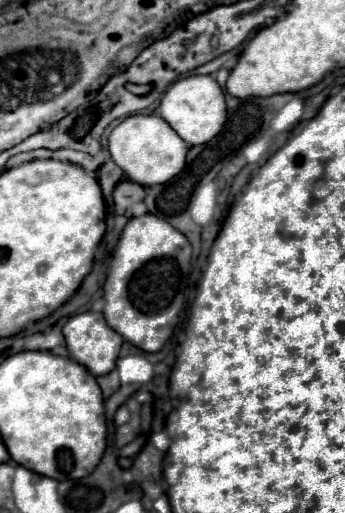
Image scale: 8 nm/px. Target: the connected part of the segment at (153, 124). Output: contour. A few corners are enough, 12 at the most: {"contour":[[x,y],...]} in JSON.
{"contour":[[158,114],[128,116],[108,150],[128,180],[166,184],[188,144]]}

